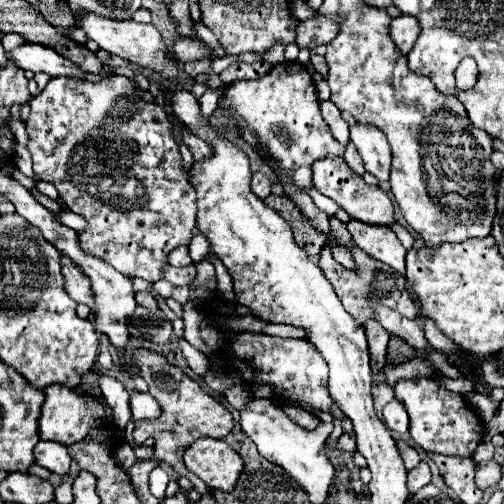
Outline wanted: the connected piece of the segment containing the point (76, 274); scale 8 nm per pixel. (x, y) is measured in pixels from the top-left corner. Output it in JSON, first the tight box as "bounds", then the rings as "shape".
{"bounds":[62,256,90,304],"shape":[[[62,256],[62,274],[66,282],[66,292],[70,294],[70,298],[86,304],[86,296],[90,294],[88,276],[68,256]]]}

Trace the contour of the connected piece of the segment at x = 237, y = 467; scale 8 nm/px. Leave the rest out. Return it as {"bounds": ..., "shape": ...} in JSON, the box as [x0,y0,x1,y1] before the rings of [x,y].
{"bounds":[184,436,242,492],"shape":[[[208,436],[196,440],[190,448],[186,448],[184,464],[190,472],[202,478],[208,488],[224,492],[232,492],[242,472],[242,458],[238,456],[238,452],[226,442]]]}

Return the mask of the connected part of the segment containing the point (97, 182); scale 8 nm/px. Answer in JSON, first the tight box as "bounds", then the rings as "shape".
{"bounds":[26,76,196,282],"shape":[[[110,76],[100,82],[88,82],[88,80],[78,80],[78,78],[50,78],[46,88],[30,100],[30,118],[26,120],[26,130],[28,130],[28,150],[34,162],[34,174],[40,176],[42,180],[48,180],[56,186],[62,202],[66,204],[68,210],[84,216],[88,220],[88,226],[84,232],[80,232],[80,244],[86,252],[92,252],[100,258],[104,258],[108,264],[112,264],[118,272],[126,276],[138,276],[148,282],[156,282],[162,278],[160,268],[168,262],[168,254],[178,248],[178,246],[188,246],[194,228],[196,228],[196,196],[194,196],[194,186],[190,186],[190,170],[184,170],[182,166],[182,156],[178,152],[178,142],[176,142],[176,122],[172,114],[164,110],[160,104],[146,102],[142,96],[138,96],[138,90],[134,88],[134,82],[126,76]]]}

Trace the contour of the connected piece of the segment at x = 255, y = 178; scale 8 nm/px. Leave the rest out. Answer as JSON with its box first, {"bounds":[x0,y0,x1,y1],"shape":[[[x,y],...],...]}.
{"bounds":[252,172,270,198],"shape":[[[254,172],[252,174],[252,192],[258,196],[258,198],[266,198],[270,194],[270,180],[262,174],[262,172]]]}

